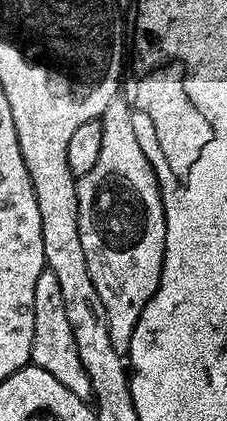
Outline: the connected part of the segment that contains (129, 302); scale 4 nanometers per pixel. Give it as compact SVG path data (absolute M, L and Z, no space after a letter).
M124 102L112 103L100 119L102 136L96 166L92 166L92 170L88 170L88 174L77 181L80 243L84 246L84 258L88 258L88 274L92 274L92 286L96 286L96 294L100 294L108 334L112 334L112 346L116 346L118 352L126 354L130 351L132 330L136 330L136 322L144 306L148 306L152 294L156 294L158 289L166 249L166 219L158 179L144 150L140 150L140 142L136 142L136 130L132 130L130 108Z

